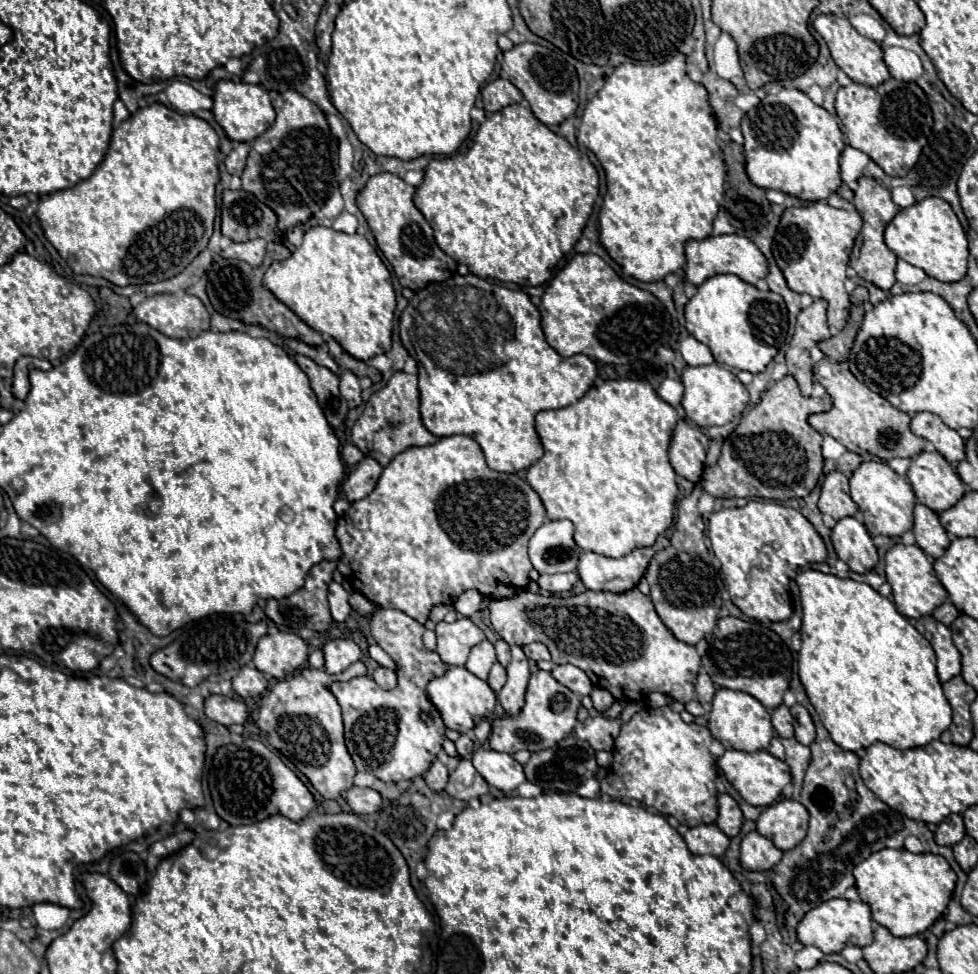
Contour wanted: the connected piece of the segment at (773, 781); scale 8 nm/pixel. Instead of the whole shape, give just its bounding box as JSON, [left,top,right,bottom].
[717,750,791,806]

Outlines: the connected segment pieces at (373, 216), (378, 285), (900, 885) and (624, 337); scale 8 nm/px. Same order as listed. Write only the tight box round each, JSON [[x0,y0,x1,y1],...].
[[359,172,457,292],[263,226,397,362],[855,848,957,936],[541,254,671,364]]

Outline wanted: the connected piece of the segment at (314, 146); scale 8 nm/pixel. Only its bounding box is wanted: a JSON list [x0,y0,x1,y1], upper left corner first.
[241,92,339,232]

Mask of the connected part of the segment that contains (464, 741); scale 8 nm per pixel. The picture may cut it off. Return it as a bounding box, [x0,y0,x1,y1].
[455,734,475,758]

